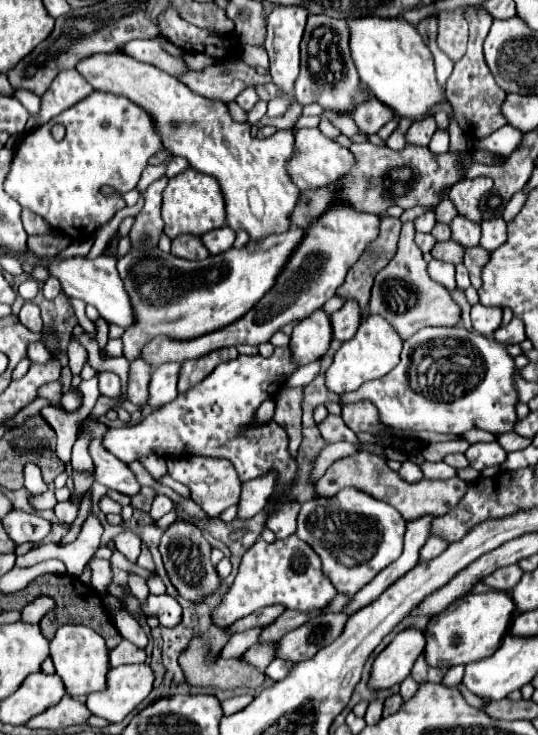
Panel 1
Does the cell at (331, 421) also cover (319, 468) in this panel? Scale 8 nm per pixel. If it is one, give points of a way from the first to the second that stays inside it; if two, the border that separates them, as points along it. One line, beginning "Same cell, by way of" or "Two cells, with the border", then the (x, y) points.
Two cells, with the border (326, 443), (334, 444), (337, 442), (345, 441), (350, 442), (351, 444), (358, 445)

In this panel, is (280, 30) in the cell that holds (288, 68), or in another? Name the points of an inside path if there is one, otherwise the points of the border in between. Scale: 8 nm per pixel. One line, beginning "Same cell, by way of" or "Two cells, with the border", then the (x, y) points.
Same cell, by way of (284, 43)

